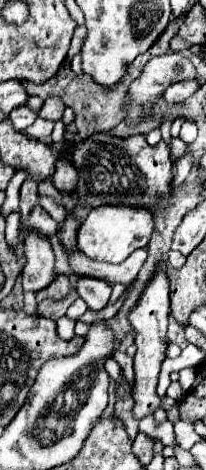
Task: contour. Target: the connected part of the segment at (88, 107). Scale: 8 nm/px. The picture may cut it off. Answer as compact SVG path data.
M185 16L173 18L173 20L169 22L169 26L165 28L165 32L159 36L159 40L155 40L155 44L153 44L147 52L139 54L139 56L133 60L133 64L127 68L127 74L123 76L123 80L119 80L119 84L115 84L115 86L111 86L111 88L105 88L105 86L97 84L97 82L91 80L91 76L87 76L87 74L75 76L75 74L71 72L69 59L63 62L65 64L59 68L59 72L57 72L51 80L47 80L45 84L35 85L27 80L22 80L21 83L25 86L30 96L39 96L39 98L43 98L43 100L49 98L49 96L61 96L63 102L65 102L69 108L73 108L73 112L75 112L75 124L77 124L77 130L79 130L79 140L85 140L87 136L91 136L91 134L95 134L95 132L109 132L111 128L115 128L115 126L125 118L125 112L123 112L123 110L125 110L127 92L129 92L131 82L133 82L137 76L141 76L145 64L147 64L151 58L161 56L161 54L165 54L165 52L169 50L169 42L171 42L171 38L177 34L179 26L183 24L183 18L185 18Z

